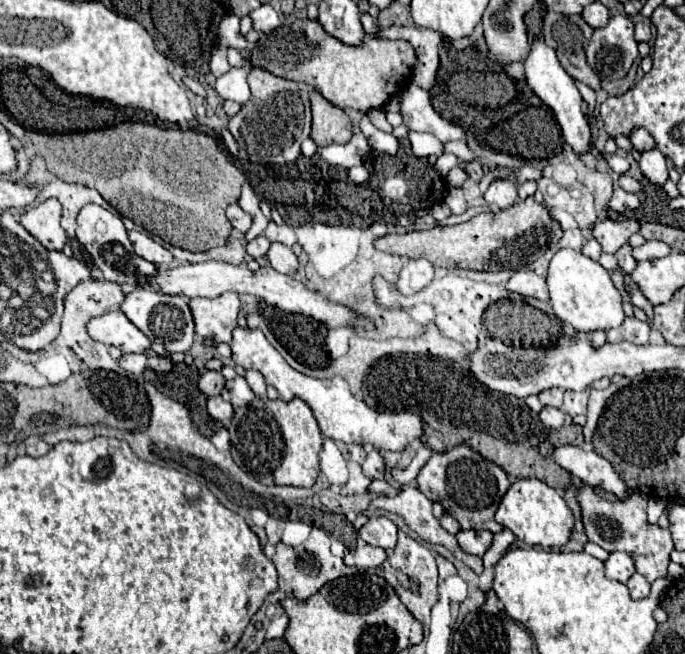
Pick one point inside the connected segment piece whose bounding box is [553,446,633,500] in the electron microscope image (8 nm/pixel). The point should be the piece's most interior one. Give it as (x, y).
(591, 468)

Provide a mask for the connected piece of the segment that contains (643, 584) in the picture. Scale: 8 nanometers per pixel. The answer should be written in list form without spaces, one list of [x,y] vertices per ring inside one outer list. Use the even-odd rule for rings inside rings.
[[[633,574],[627,580],[627,586],[629,586],[629,592],[631,592],[633,600],[641,600],[641,598],[649,596],[649,592],[651,592],[651,584],[641,574]]]

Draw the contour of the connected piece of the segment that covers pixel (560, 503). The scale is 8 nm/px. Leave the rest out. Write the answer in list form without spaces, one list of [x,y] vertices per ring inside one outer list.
[[[537,478],[515,480],[507,490],[507,494],[503,496],[495,520],[505,528],[509,528],[517,536],[517,540],[541,548],[561,548],[563,544],[567,544],[575,522],[571,508],[565,504],[559,492]]]

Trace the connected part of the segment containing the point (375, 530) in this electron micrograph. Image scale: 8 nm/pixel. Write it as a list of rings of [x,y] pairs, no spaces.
[[[371,516],[369,522],[359,530],[359,538],[371,546],[393,550],[397,546],[397,524],[387,516]]]

